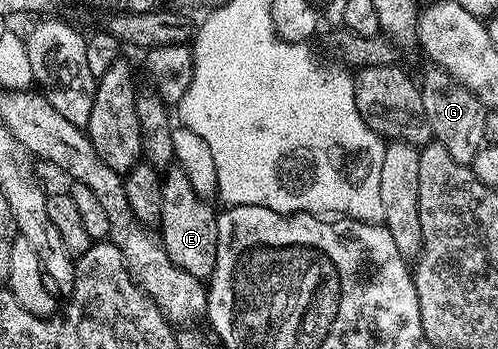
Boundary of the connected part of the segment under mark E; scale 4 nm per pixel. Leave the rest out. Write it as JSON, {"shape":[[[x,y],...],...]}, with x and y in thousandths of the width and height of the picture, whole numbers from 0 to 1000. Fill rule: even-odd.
{"shape":[[[349,473],[323,504],[325,573],[321,576],[321,693],[327,713],[345,736],[345,748],[386,794],[414,805],[430,779],[434,759],[434,691],[438,688],[438,616],[422,596],[424,585],[386,542],[386,524],[365,490]]]}

